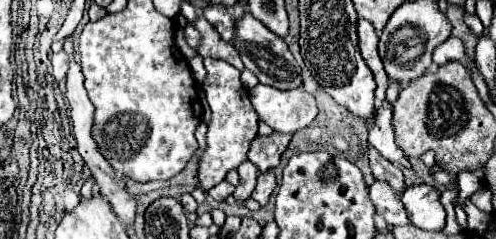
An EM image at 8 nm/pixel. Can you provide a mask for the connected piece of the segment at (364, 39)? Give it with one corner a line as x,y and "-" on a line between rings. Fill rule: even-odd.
359,18
357,20
357,36
359,36
359,52
365,60
365,64
371,68
373,72
373,78
377,82
377,88
375,88
375,98
379,102
385,100
385,90
387,90
387,74
383,72
383,64
379,60
379,54
377,54
377,32
373,28
373,24
365,18

